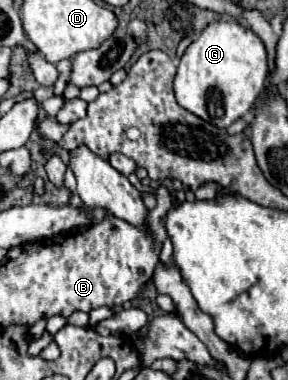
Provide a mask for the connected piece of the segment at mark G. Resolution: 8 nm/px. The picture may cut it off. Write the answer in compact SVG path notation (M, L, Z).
M214 21L206 25L200 37L180 57L174 93L180 107L216 127L228 127L250 113L254 101L266 87L266 77L266 49L260 37L236 21Z

